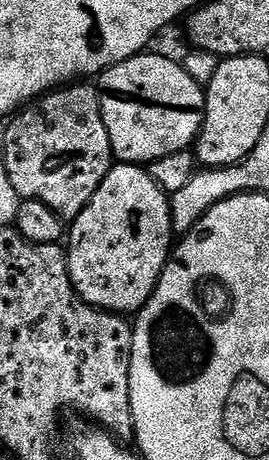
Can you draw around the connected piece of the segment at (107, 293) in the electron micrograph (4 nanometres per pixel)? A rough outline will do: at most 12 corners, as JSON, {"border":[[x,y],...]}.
{"border":[[116,164],[71,219],[76,295],[135,316],[174,249],[172,203]]}

